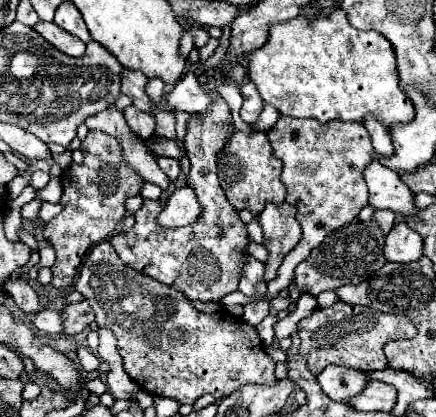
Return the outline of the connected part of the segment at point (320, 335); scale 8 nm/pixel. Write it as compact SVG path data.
M340 301L328 309L314 309L310 317L298 323L298 331L302 339L300 351L304 351L308 367L314 373L320 373L326 365L344 365L360 371L386 369L388 359L382 351L386 341L416 335L416 327L412 327L412 321L404 319L404 315L386 315L366 305L348 305Z

